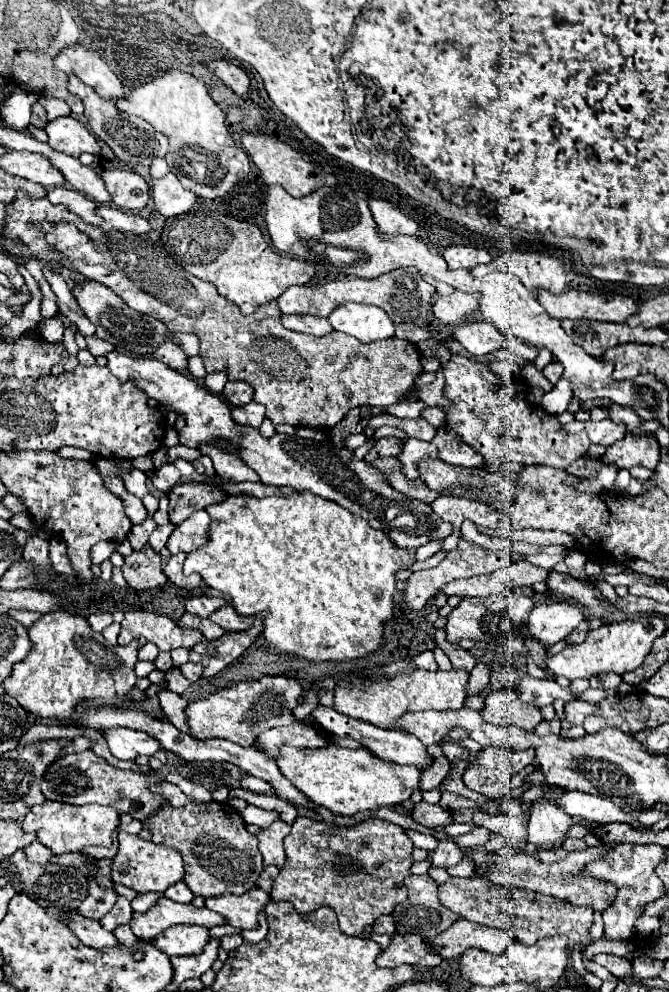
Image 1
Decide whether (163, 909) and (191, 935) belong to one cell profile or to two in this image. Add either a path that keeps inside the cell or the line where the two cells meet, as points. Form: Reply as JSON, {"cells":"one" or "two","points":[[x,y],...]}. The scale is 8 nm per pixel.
{"cells":"two","points":[[153,941],[164,930],[175,925],[197,924],[209,929]]}

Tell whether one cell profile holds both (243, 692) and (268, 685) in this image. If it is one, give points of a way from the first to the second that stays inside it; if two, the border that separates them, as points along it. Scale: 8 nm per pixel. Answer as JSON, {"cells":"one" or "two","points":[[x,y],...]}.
{"cells":"one","points":[[256,692]]}

